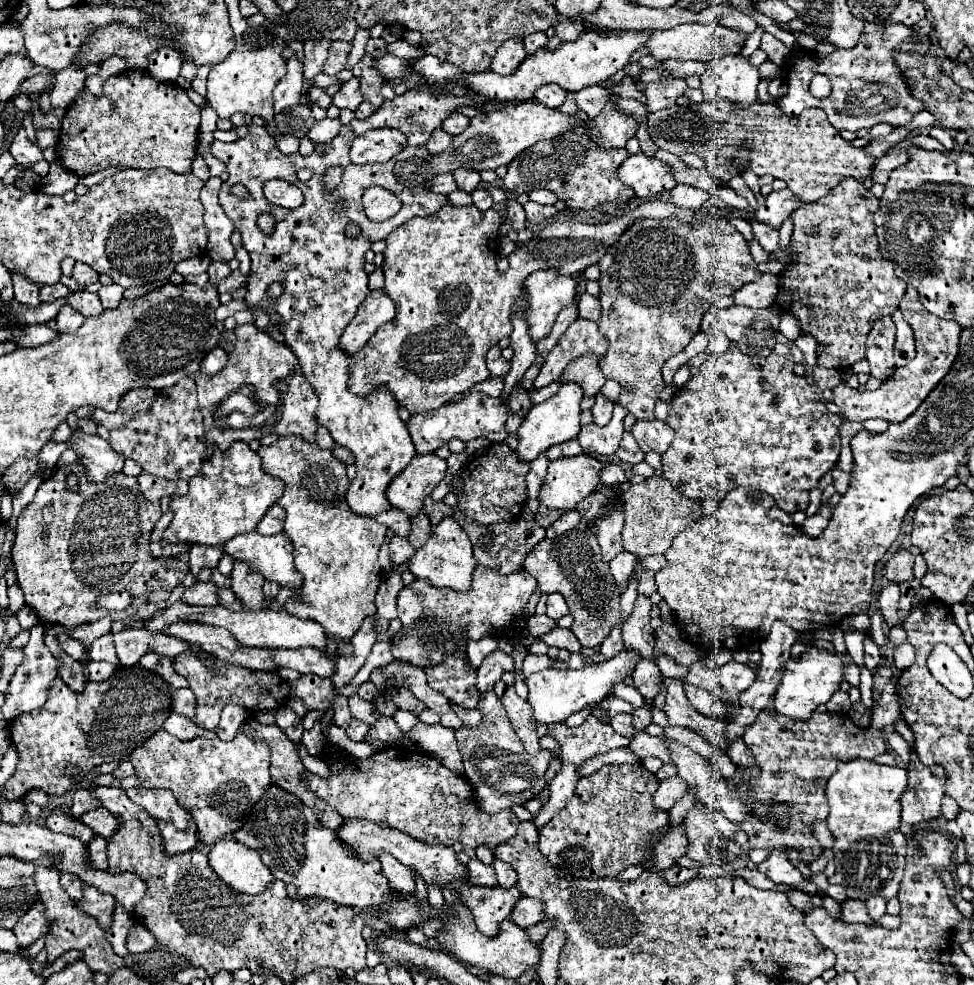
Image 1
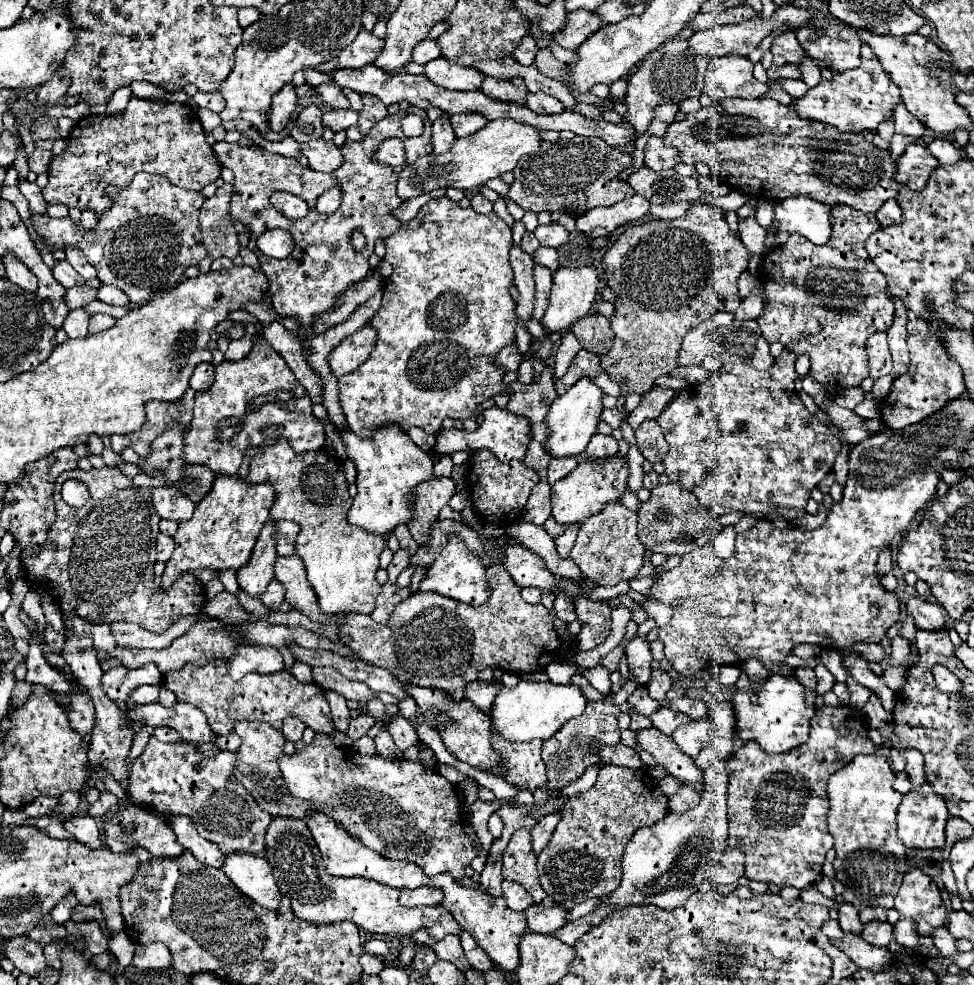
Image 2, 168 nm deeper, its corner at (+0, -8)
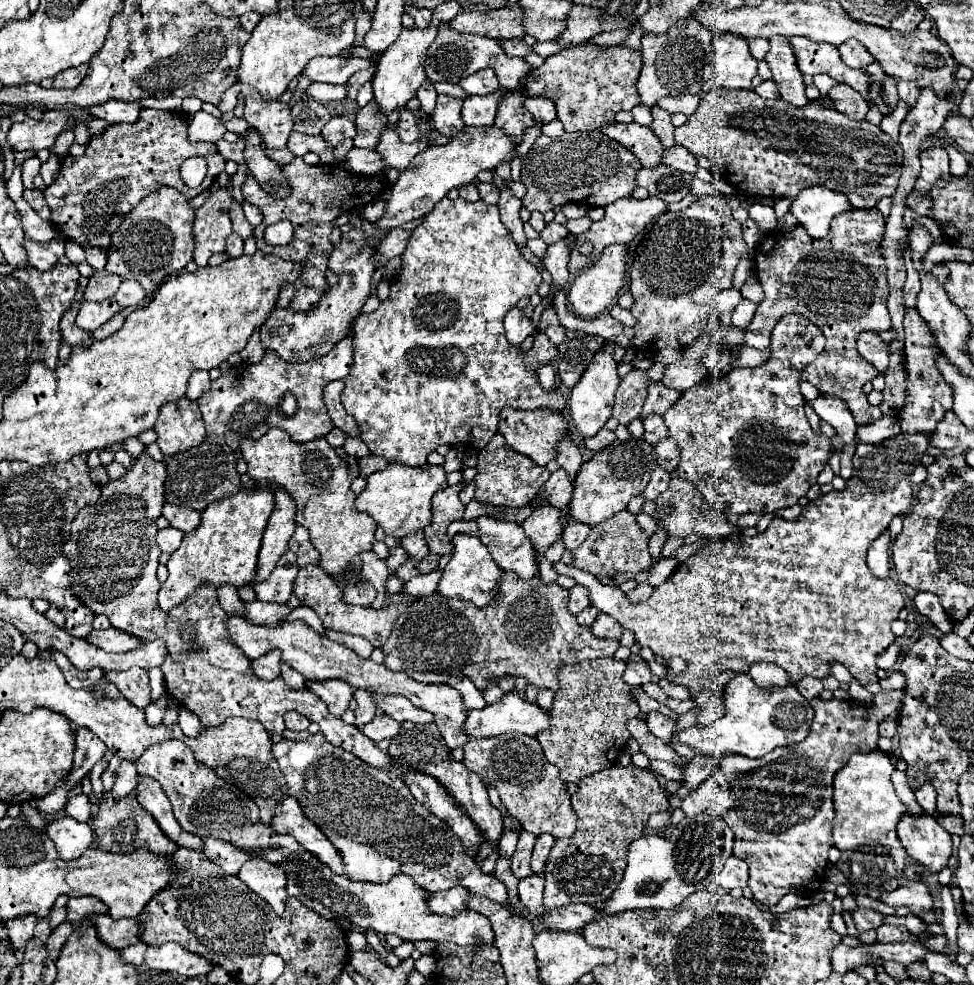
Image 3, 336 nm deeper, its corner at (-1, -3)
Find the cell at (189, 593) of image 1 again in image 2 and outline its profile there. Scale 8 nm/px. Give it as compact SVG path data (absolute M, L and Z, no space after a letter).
M220 592L216 598L208 600L204 612L212 618L220 618L220 620L232 622L232 624L248 620L248 612L240 606L238 598L230 592Z

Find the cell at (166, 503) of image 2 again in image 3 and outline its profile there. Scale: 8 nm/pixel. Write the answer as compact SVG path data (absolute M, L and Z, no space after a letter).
M165 503L163 505L163 517L171 523L171 527L177 527L181 531L193 531L199 525L201 513L189 507L181 507L175 503Z

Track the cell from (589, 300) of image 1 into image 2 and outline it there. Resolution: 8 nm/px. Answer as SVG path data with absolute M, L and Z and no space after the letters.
M600 314L584 316L570 330L574 332L574 336L582 344L582 348L596 356L606 356L608 350L612 348L614 334L610 330L610 320Z

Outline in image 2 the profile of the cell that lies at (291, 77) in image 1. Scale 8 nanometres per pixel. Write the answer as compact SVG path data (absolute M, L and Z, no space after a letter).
M286 84L286 88L282 88L274 98L272 98L272 106L266 112L266 122L268 128L274 132L282 132L296 108L296 88L292 84Z

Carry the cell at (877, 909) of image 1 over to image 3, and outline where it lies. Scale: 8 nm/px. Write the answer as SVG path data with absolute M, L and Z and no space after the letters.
M857 907L855 911L851 911L853 915L853 921L855 921L855 927L859 933L863 931L869 931L869 929L877 929L879 925L883 925L883 915L875 909L867 909L867 907Z

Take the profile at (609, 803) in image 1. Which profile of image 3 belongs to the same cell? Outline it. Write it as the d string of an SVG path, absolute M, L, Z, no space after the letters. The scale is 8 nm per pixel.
M613 765L605 771L599 771L579 781L579 791L571 795L571 809L577 815L577 831L571 839L555 839L555 845L551 847L551 853L547 857L547 869L543 871L543 879L545 879L543 903L547 909L569 905L569 903L595 905L595 903L605 901L617 889L619 881L623 879L623 871L627 863L627 849L631 841L643 835L643 827L647 825L647 819L651 813L669 809L669 801L651 769L641 769L635 765L629 765L629 767Z

